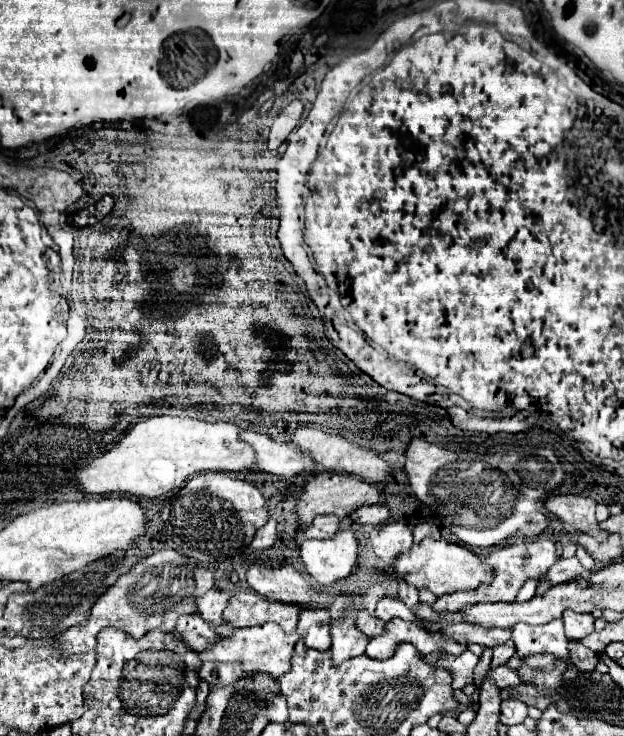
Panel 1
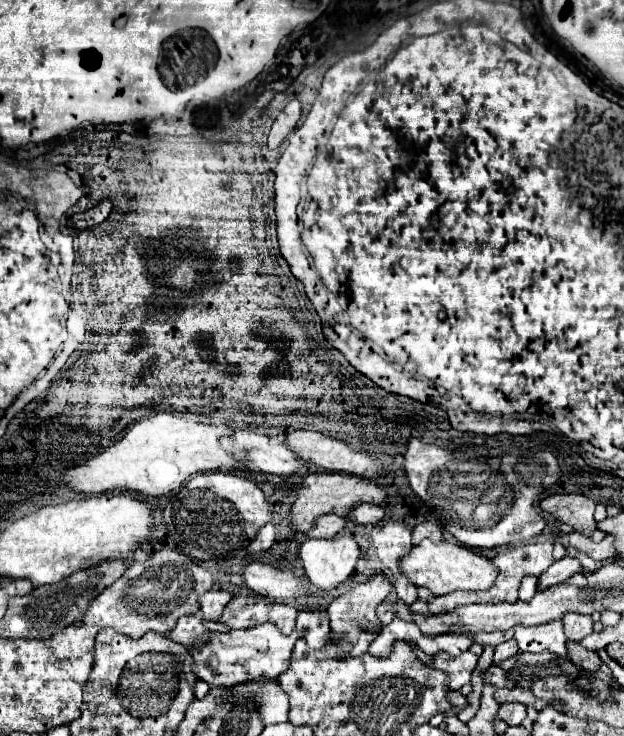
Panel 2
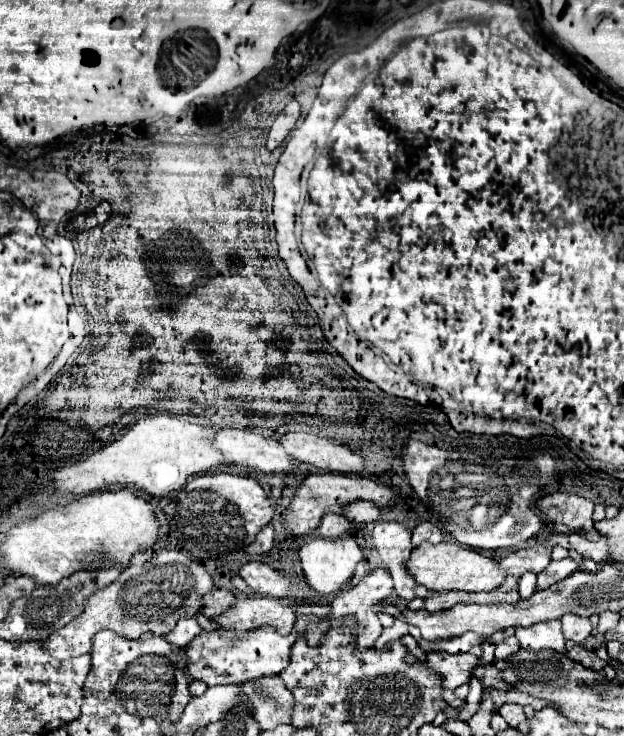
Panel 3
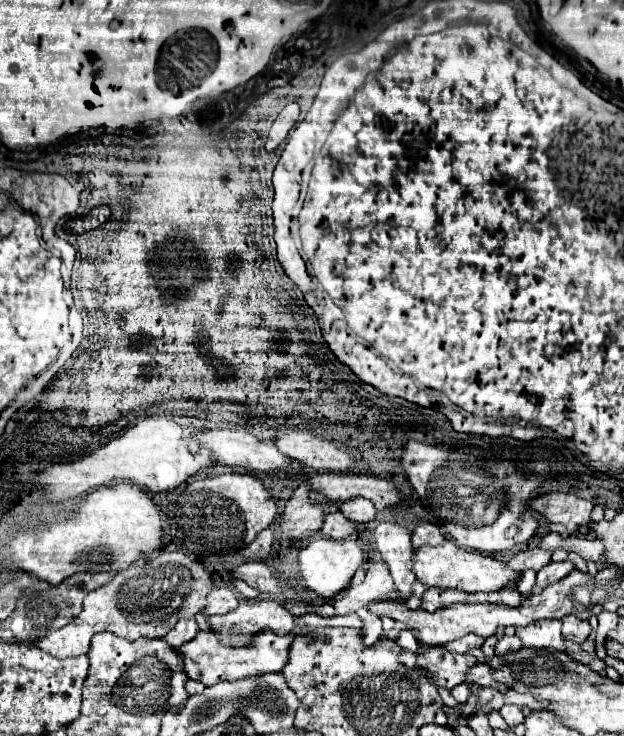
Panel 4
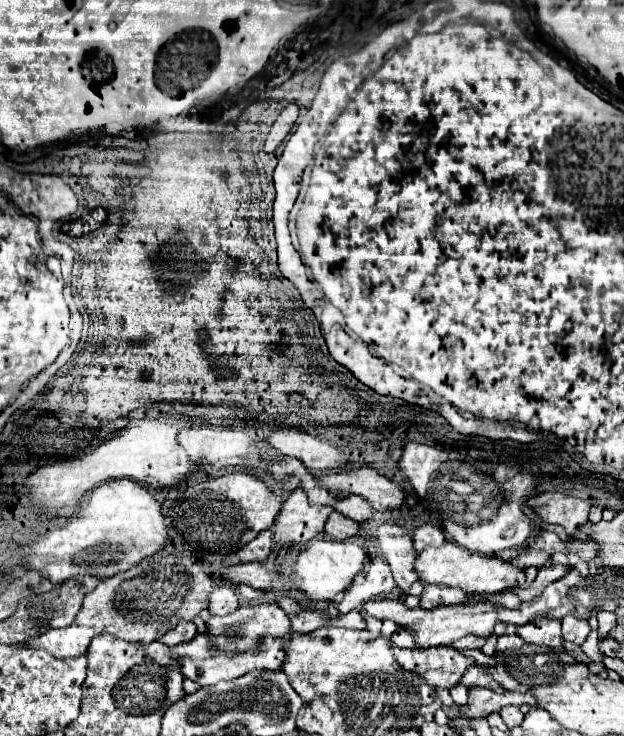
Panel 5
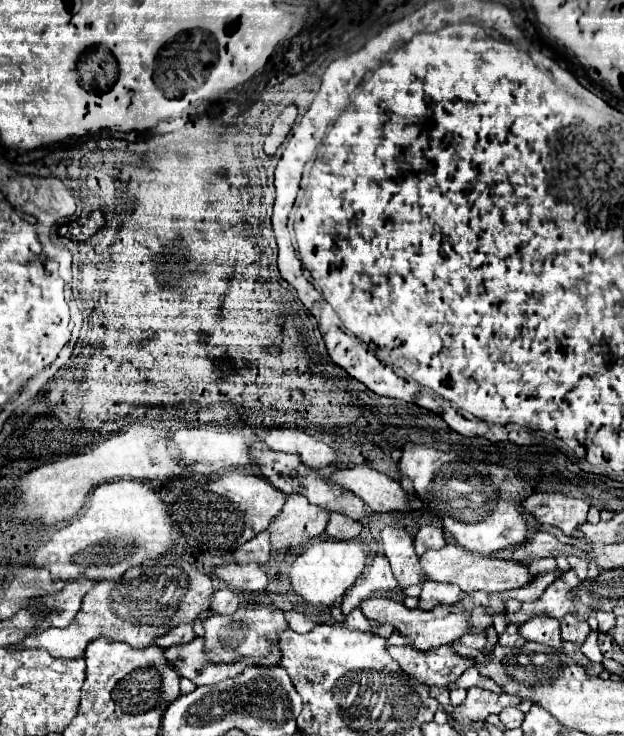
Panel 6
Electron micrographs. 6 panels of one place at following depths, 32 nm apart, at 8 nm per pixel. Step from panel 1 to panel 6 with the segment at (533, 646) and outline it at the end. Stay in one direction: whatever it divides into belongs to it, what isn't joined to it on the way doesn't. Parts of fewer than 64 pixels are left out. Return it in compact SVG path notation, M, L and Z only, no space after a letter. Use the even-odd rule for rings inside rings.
M536 616L536 620L528 620L528 624L520 624L518 632L528 642L538 642L538 644L562 650L560 622L552 620L550 616Z

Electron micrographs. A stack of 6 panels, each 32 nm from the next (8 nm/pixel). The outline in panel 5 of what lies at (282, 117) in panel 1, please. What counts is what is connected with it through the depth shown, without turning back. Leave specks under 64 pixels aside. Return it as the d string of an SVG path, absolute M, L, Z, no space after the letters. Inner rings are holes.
M292 102L292 104L288 104L288 106L280 112L280 116L276 118L276 122L272 124L272 130L270 130L270 134L268 134L268 138L266 138L266 146L264 146L266 152L274 152L274 150L282 144L282 140L288 136L290 128L294 126L296 118L298 118L298 104Z

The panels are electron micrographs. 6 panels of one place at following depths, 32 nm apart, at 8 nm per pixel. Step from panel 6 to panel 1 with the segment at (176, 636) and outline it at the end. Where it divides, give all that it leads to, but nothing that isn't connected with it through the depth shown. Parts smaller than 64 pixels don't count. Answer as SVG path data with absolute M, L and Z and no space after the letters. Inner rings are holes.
M200 614L180 616L174 634L182 636L182 640L186 640L186 644L196 652L204 652L208 646L220 642L218 632Z

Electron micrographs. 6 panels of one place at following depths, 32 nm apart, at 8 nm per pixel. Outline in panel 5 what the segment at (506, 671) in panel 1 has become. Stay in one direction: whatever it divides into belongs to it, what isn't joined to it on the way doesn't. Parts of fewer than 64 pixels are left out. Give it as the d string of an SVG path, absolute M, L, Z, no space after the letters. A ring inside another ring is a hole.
M474 664L472 668L468 668L468 672L464 674L464 680L460 680L460 684L472 688L472 686L482 686L482 688L490 688L494 692L504 692L504 688L492 678L492 674L488 672L488 666L480 666Z

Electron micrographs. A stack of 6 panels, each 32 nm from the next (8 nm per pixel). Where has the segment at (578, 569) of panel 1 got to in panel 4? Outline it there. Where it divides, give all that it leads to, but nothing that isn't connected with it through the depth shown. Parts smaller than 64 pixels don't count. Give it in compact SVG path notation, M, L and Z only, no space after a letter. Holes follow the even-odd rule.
M564 560L564 562L550 562L548 566L544 566L540 572L538 572L538 578L536 578L536 584L534 584L534 590L532 594L536 592L542 592L546 586L566 578L576 566L570 562L570 560Z

